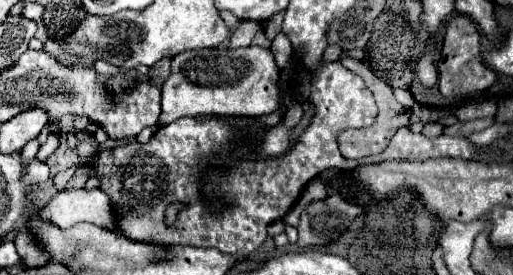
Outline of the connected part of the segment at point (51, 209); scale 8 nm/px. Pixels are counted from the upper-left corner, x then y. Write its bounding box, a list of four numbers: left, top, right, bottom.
[42,189,114,231]

